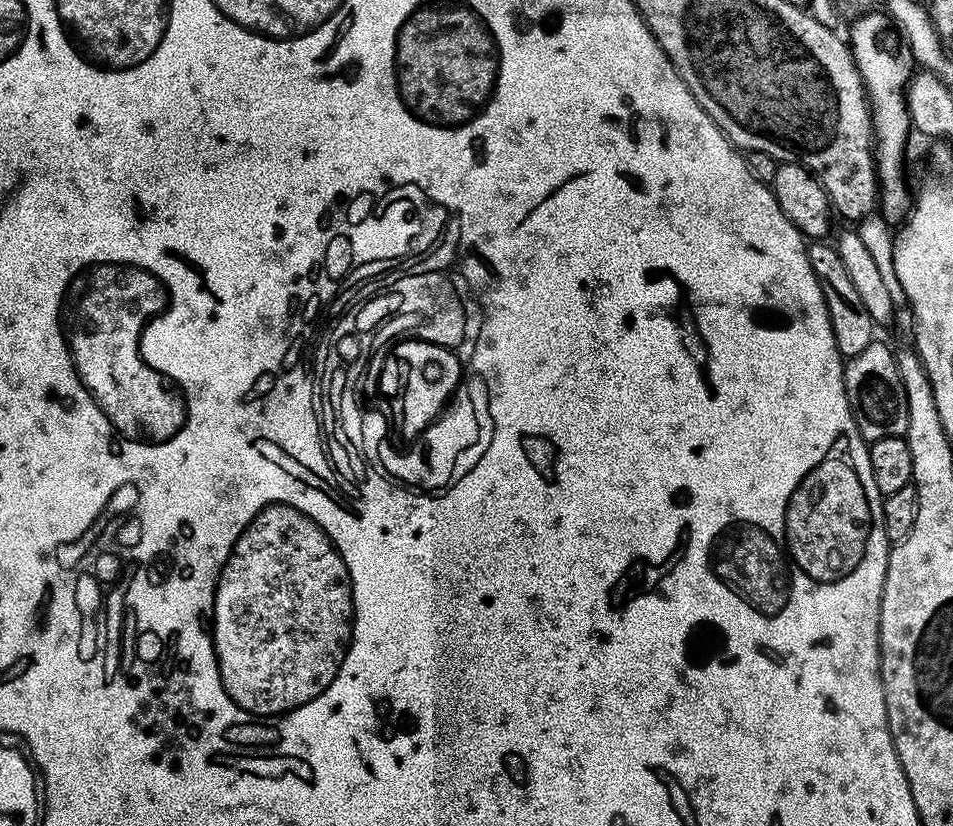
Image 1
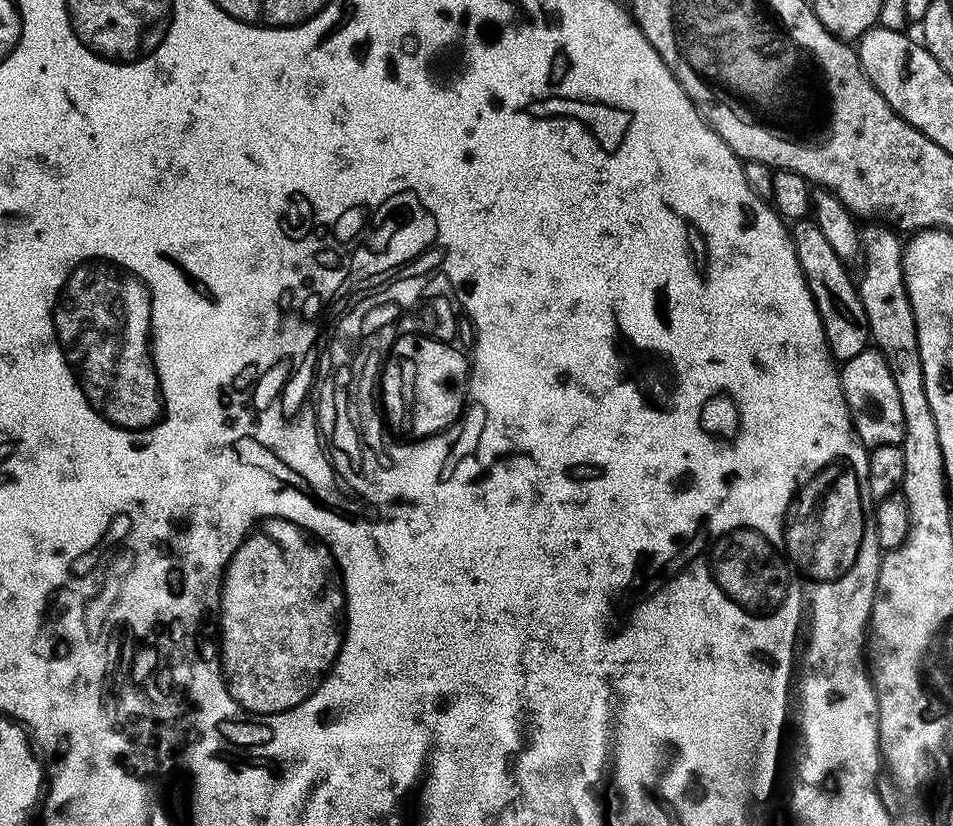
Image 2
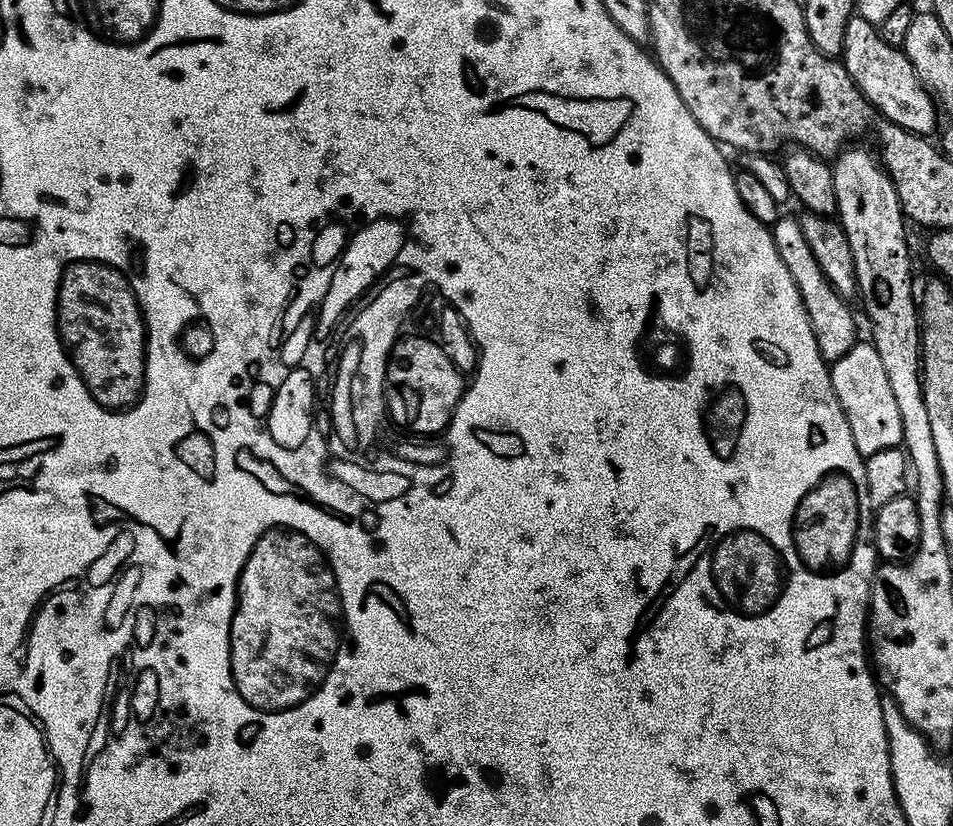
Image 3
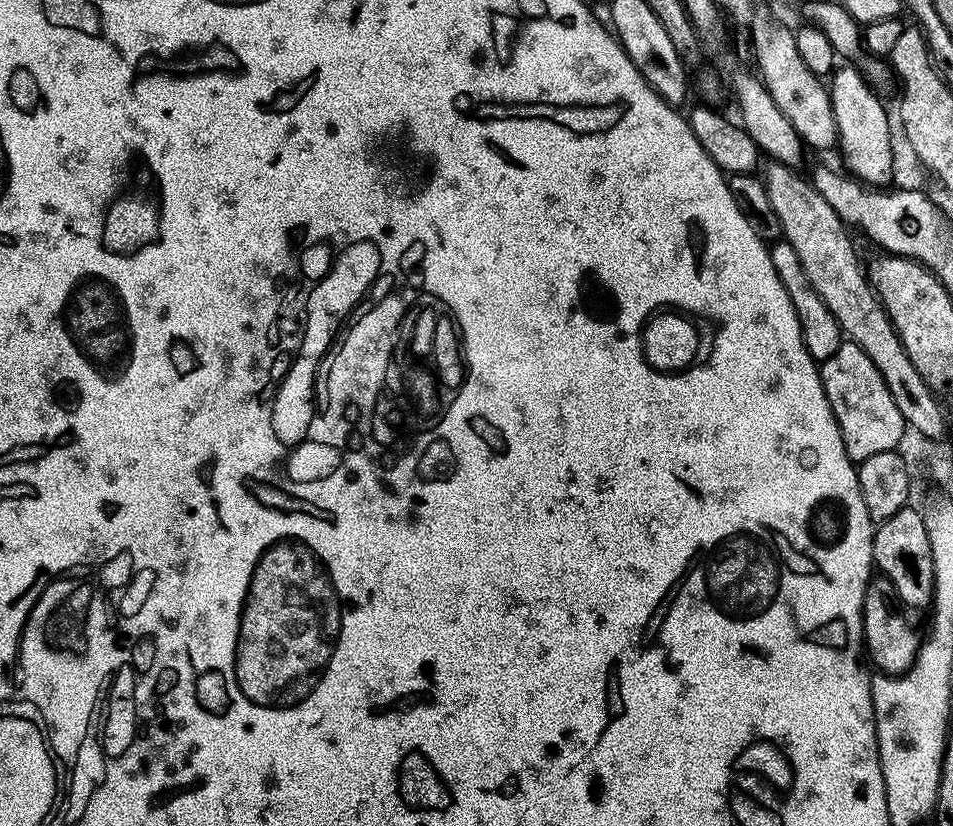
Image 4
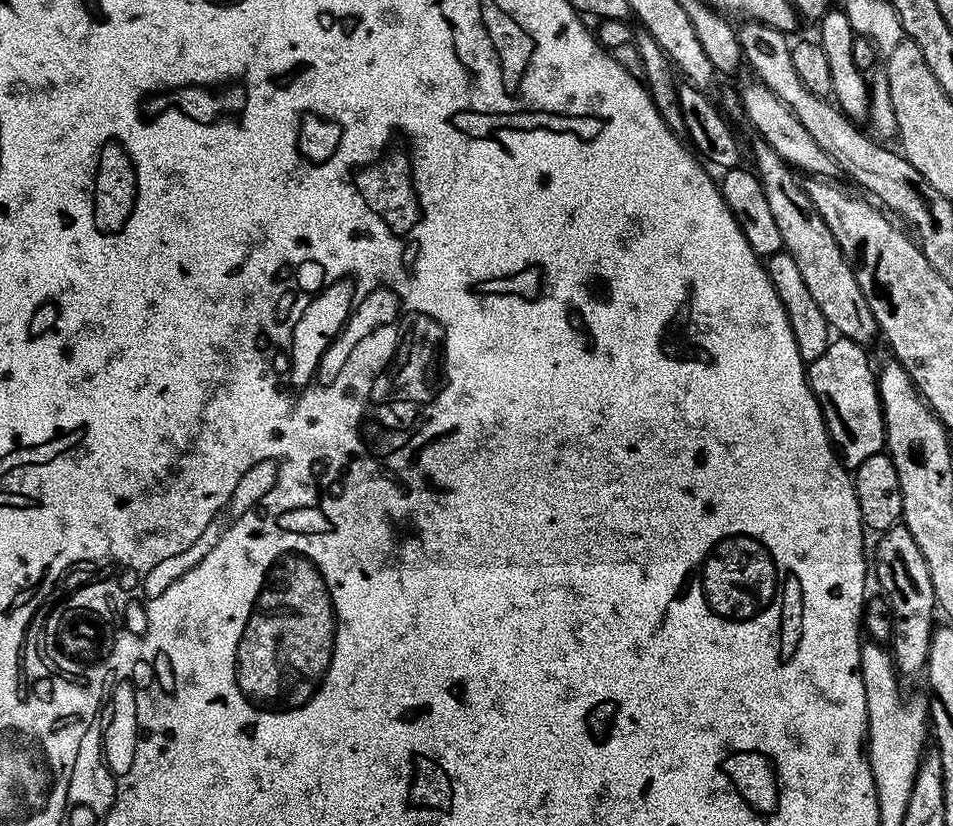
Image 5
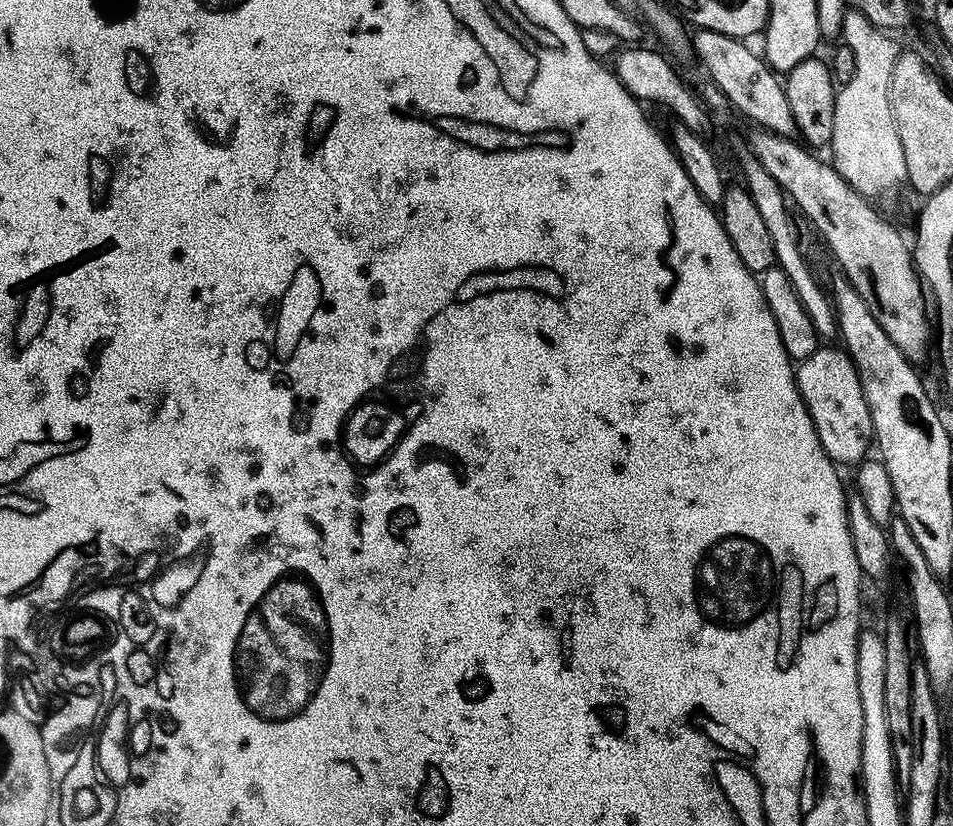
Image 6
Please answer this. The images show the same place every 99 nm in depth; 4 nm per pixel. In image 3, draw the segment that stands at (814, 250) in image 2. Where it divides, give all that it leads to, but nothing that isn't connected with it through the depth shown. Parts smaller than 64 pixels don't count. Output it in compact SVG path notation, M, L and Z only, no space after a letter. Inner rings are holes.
M777 215L776 223L771 225L774 246L778 246L778 254L782 262L786 262L786 270L790 270L790 278L794 278L794 286L798 286L798 294L802 294L802 306L806 306L806 314L810 318L810 330L814 330L814 342L818 342L818 350L822 358L829 362L842 358L842 354L850 354L850 350L858 342L856 336L856 316L852 313L852 304L843 300L830 286L826 274L818 266L814 254L810 250L810 242L802 238L799 219L794 215Z

